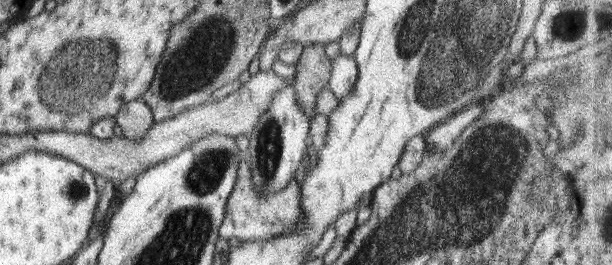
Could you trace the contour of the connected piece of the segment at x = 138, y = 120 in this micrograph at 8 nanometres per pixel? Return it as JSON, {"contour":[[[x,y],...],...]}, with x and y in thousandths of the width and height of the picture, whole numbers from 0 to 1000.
{"contour":[[[222,374],[201,392],[188,434],[201,517],[219,536],[229,528],[250,472],[250,423],[235,374]]]}

